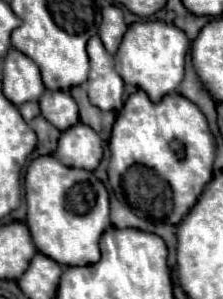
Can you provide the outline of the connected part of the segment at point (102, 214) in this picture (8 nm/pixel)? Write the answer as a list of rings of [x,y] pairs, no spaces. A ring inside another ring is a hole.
[[[47,155],[47,157],[37,157],[35,161],[31,161],[27,173],[25,173],[25,199],[27,199],[27,227],[31,231],[31,237],[33,237],[33,243],[39,247],[41,253],[51,253],[47,257],[53,257],[53,261],[61,263],[61,265],[91,265],[91,263],[97,263],[99,261],[99,237],[101,233],[111,227],[111,221],[109,221],[109,195],[107,195],[107,189],[103,187],[103,183],[89,171],[81,171],[81,169],[71,169],[71,167],[65,167],[61,161],[57,161],[57,157],[53,155]]]

